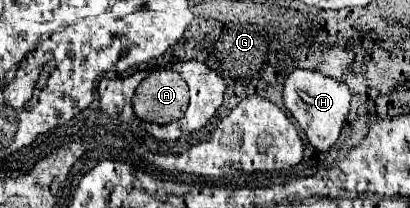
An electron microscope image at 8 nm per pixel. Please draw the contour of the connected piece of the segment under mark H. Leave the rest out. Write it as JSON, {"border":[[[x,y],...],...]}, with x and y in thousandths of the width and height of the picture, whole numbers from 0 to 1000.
{"border":[[[717,337],[693,385],[693,510],[732,596],[751,683],[780,731],[805,721],[824,673],[854,519],[854,462],[859,452],[844,404],[795,375],[780,346],[761,346],[761,337]]]}

